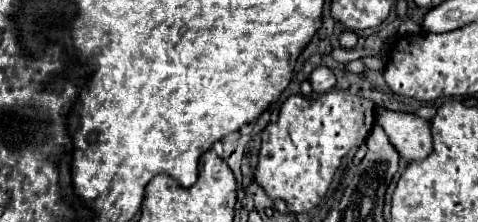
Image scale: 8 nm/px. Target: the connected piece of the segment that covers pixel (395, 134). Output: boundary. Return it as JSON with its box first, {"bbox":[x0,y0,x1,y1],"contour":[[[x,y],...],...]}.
{"bbox":[376,108,432,160],"contour":[[[378,108],[376,124],[384,128],[390,144],[394,144],[396,152],[404,160],[424,160],[432,152],[432,134],[428,120],[422,120],[414,114]]]}

